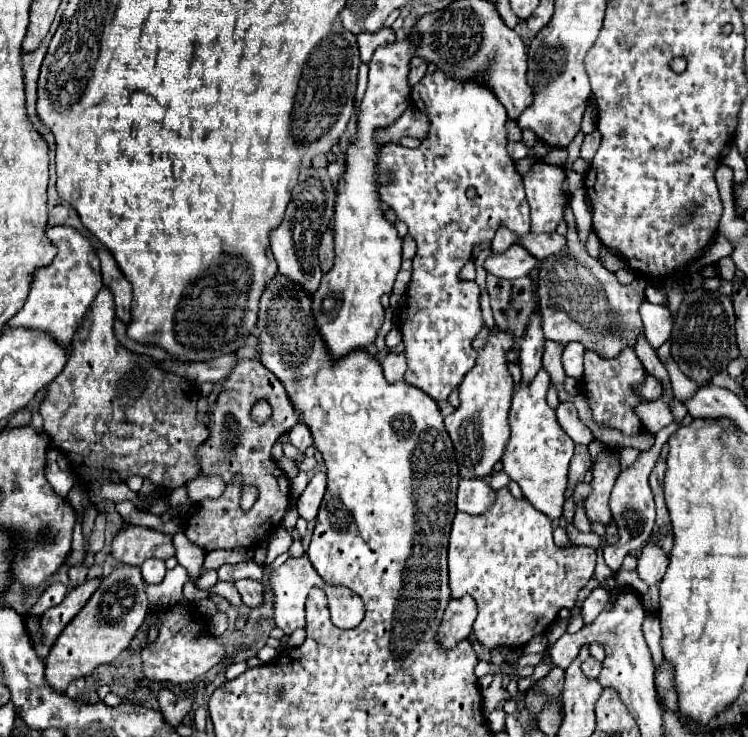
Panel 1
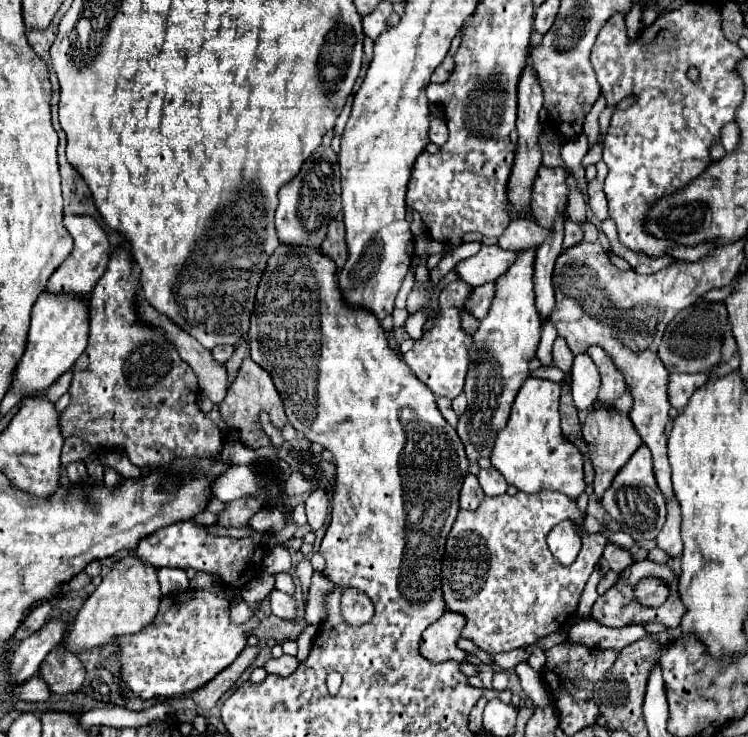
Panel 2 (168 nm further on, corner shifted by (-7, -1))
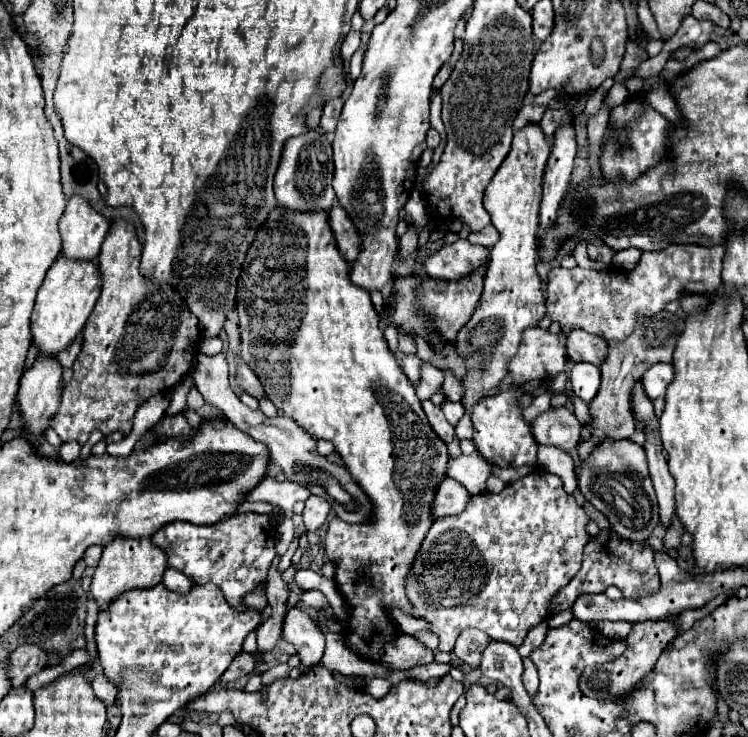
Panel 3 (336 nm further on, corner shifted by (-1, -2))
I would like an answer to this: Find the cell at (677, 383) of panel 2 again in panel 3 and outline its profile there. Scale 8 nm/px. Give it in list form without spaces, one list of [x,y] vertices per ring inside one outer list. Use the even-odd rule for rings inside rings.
[[[654,364],[650,370],[646,370],[646,374],[642,376],[642,384],[646,388],[646,394],[656,400],[656,398],[664,398],[666,396],[666,388],[670,384],[670,380],[674,378],[674,368],[672,364]]]

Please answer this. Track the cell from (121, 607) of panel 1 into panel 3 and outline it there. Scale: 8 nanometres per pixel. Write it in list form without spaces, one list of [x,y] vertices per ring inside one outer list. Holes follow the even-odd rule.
[[[150,538],[144,540],[114,540],[104,548],[100,564],[96,566],[96,574],[92,576],[90,594],[96,600],[98,608],[108,608],[122,592],[138,590],[138,588],[154,588],[160,584],[164,570],[168,568],[166,556],[160,548],[152,546]]]

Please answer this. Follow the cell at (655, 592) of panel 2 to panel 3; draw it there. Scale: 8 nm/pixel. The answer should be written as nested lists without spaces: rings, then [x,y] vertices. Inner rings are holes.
[[[602,530],[586,546],[584,562],[582,562],[580,572],[554,598],[552,612],[560,612],[560,610],[566,610],[566,608],[572,608],[572,604],[574,604],[574,600],[578,596],[604,592],[612,584],[622,590],[624,598],[632,598],[632,600],[638,600],[642,596],[650,596],[650,592],[658,592],[660,580],[658,580],[658,570],[654,566],[654,550],[650,550],[648,542],[630,542],[630,540],[620,538],[612,530]]]

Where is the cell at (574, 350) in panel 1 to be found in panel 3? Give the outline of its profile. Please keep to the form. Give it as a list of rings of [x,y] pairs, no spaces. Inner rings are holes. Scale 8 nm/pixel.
[[[578,362],[570,372],[570,382],[574,394],[584,402],[590,402],[600,386],[600,368],[590,362]]]

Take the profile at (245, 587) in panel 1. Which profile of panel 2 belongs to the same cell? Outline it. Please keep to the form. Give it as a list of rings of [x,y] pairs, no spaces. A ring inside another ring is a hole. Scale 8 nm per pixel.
[[[276,589],[270,593],[270,609],[280,619],[286,619],[286,621],[294,621],[296,619],[296,601],[290,595],[280,593]]]

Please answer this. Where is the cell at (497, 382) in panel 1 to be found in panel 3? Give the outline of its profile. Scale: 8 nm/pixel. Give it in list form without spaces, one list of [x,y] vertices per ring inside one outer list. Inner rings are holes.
[[[536,122],[526,124],[522,130],[514,132],[508,156],[484,192],[484,206],[492,216],[492,224],[500,232],[500,240],[490,250],[490,266],[484,278],[480,304],[470,322],[458,332],[458,338],[454,342],[458,354],[466,360],[466,380],[462,380],[462,406],[466,412],[456,424],[458,440],[474,438],[474,424],[470,420],[474,404],[486,398],[486,392],[498,390],[498,384],[502,384],[506,372],[510,372],[510,356],[514,356],[514,352],[518,350],[518,344],[522,342],[522,332],[526,328],[538,326],[538,322],[544,318],[542,282],[536,272],[536,234],[538,210],[542,200],[542,176],[548,156],[550,144],[544,138],[540,126]]]

